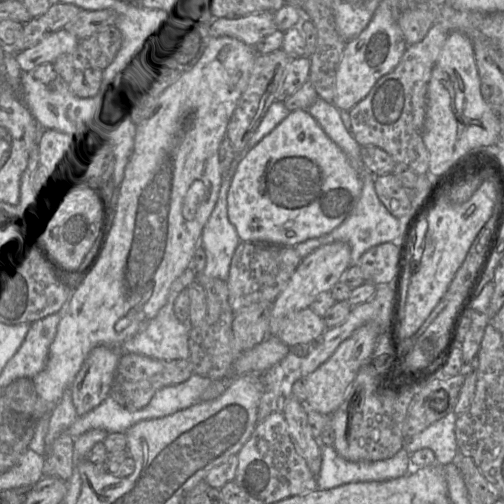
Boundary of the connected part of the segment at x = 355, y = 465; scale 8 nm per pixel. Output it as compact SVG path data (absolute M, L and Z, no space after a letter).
M321 445L320 454L321 469L316 478L317 489L320 490L355 482L392 480L412 470L410 455L404 449L389 459L378 461L348 461L333 446Z

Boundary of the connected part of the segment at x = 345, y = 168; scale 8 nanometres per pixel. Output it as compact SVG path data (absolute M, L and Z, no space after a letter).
M298 109L290 112L269 134L248 150L239 162L227 192L228 219L235 227L240 242L261 242L295 247L308 239L328 234L342 224L354 210L361 196L362 186L362 180L350 164L346 154L327 136L307 110Z

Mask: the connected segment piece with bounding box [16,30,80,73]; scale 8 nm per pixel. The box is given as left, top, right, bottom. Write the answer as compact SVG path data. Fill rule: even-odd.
M60 30L44 38L35 47L17 53L16 60L21 70L32 72L44 64L53 64L63 55L71 55L80 41L67 30Z

